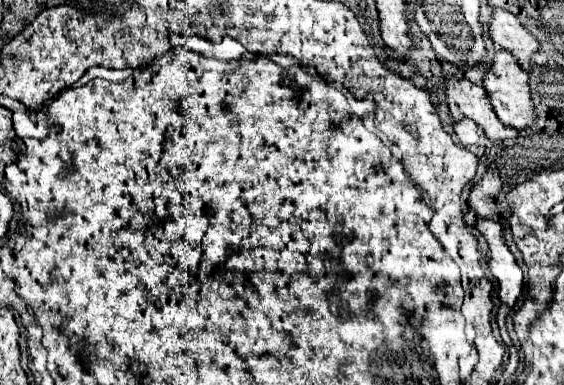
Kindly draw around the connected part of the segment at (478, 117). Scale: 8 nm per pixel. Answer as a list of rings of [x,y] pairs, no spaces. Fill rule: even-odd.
[[[456,74],[444,76],[444,82],[446,82],[444,86],[446,102],[450,108],[450,114],[456,120],[462,120],[462,118],[474,120],[490,140],[506,140],[506,138],[518,136],[514,128],[506,128],[498,120],[482,86],[472,84],[464,76],[456,76]]]

